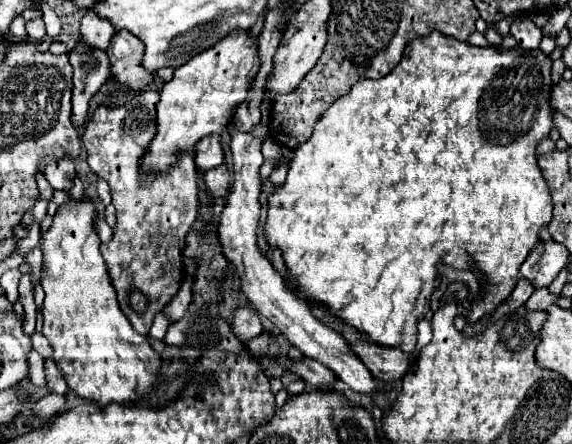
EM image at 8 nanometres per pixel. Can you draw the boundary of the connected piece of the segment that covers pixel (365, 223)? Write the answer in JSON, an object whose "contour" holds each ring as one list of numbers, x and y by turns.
{"contour":[[431,31,427,37,417,37,407,43,403,51,403,59,399,65,385,75,383,79,363,79,357,81,347,95,337,99,315,123,311,137,293,151,293,159,289,163,287,181,279,185,269,197,267,211,267,241,271,247,279,247,283,251,283,259,291,273,291,279,297,285,297,291,307,301,317,301,327,305,335,315,343,317,349,325,369,335,371,341,397,347,403,343,403,333,407,325,417,325,425,313,435,289,435,265,439,261,457,267,469,269,469,261,477,263,477,269,487,277,487,285,481,289,481,297,473,301,473,309,467,315,469,323,475,323,485,313,493,313,495,307,505,301,515,283,519,281,519,267,527,259,527,255,541,243,539,233,551,221,551,195,545,183,545,177,537,165,537,145,549,137,553,125,553,109,551,109,551,57,541,49,525,51,523,49,507,49,507,53,469,45,465,41,457,41,455,37,443,35,441,31]]}

